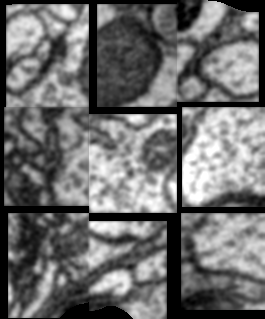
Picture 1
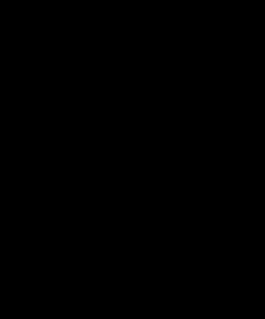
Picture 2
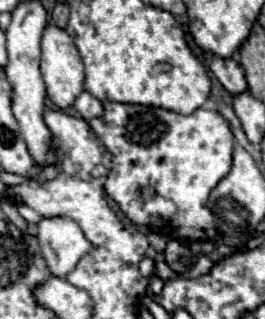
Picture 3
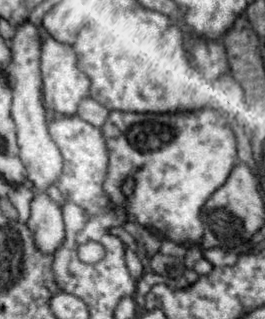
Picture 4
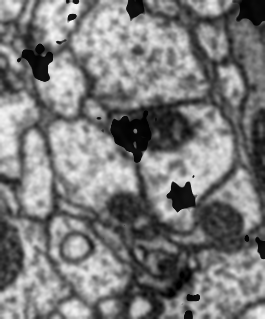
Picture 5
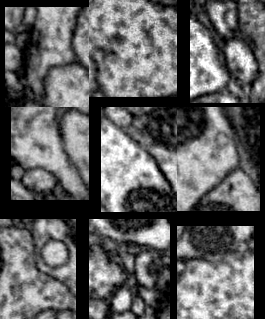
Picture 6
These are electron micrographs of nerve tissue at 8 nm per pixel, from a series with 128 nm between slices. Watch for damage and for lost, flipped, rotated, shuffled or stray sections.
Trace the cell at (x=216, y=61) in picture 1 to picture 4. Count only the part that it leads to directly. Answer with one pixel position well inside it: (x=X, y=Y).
(x=64, y=86)

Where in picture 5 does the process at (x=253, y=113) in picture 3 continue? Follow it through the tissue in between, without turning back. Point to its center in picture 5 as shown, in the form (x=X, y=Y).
(x=234, y=91)

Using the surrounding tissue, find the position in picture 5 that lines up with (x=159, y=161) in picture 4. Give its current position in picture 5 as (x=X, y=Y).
(x=154, y=157)

